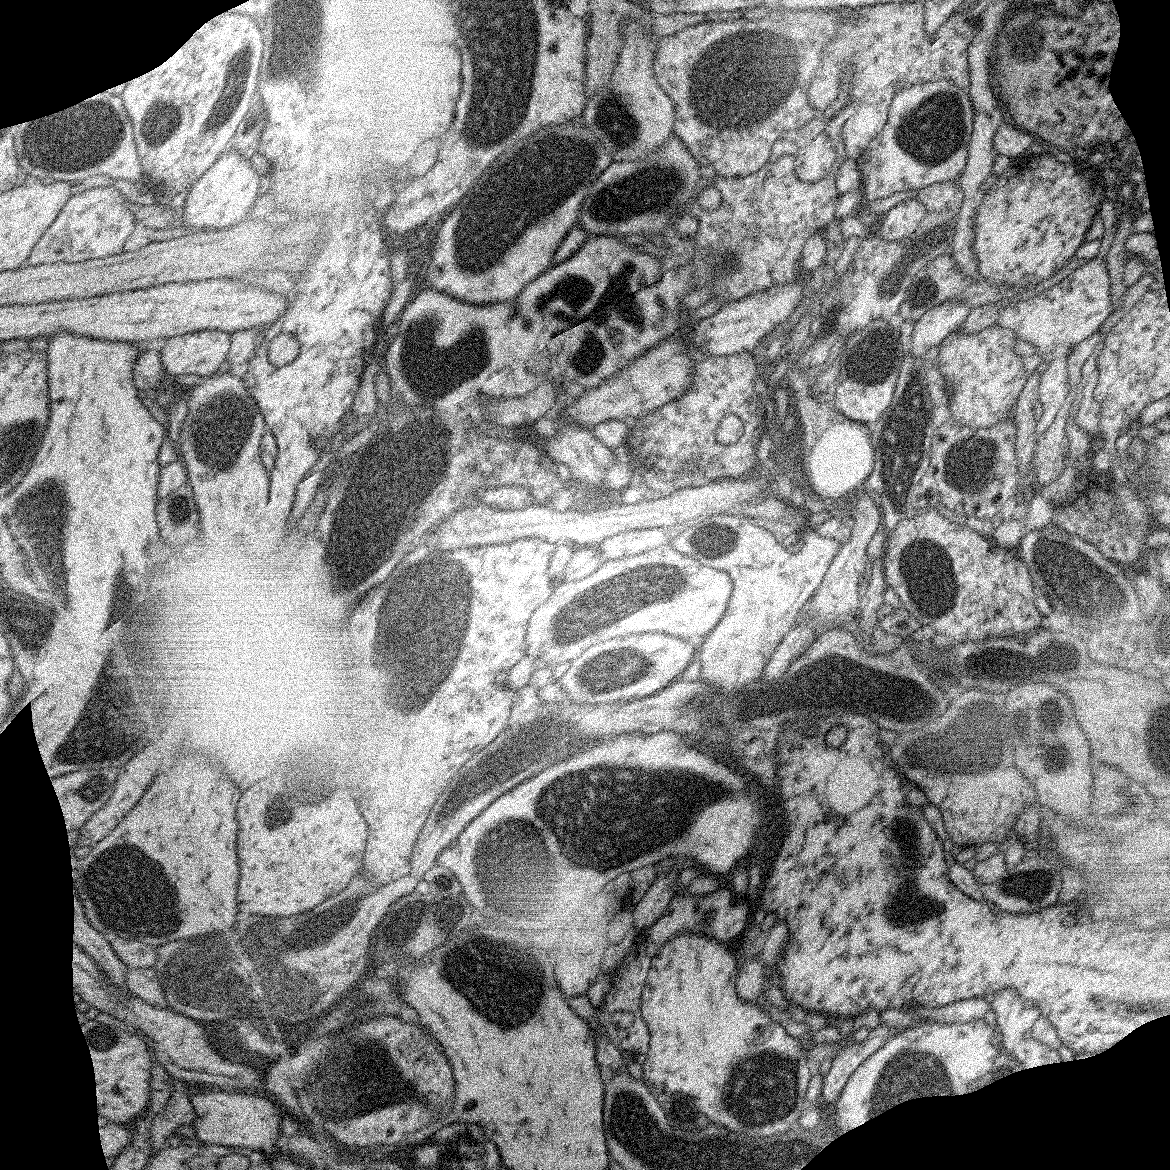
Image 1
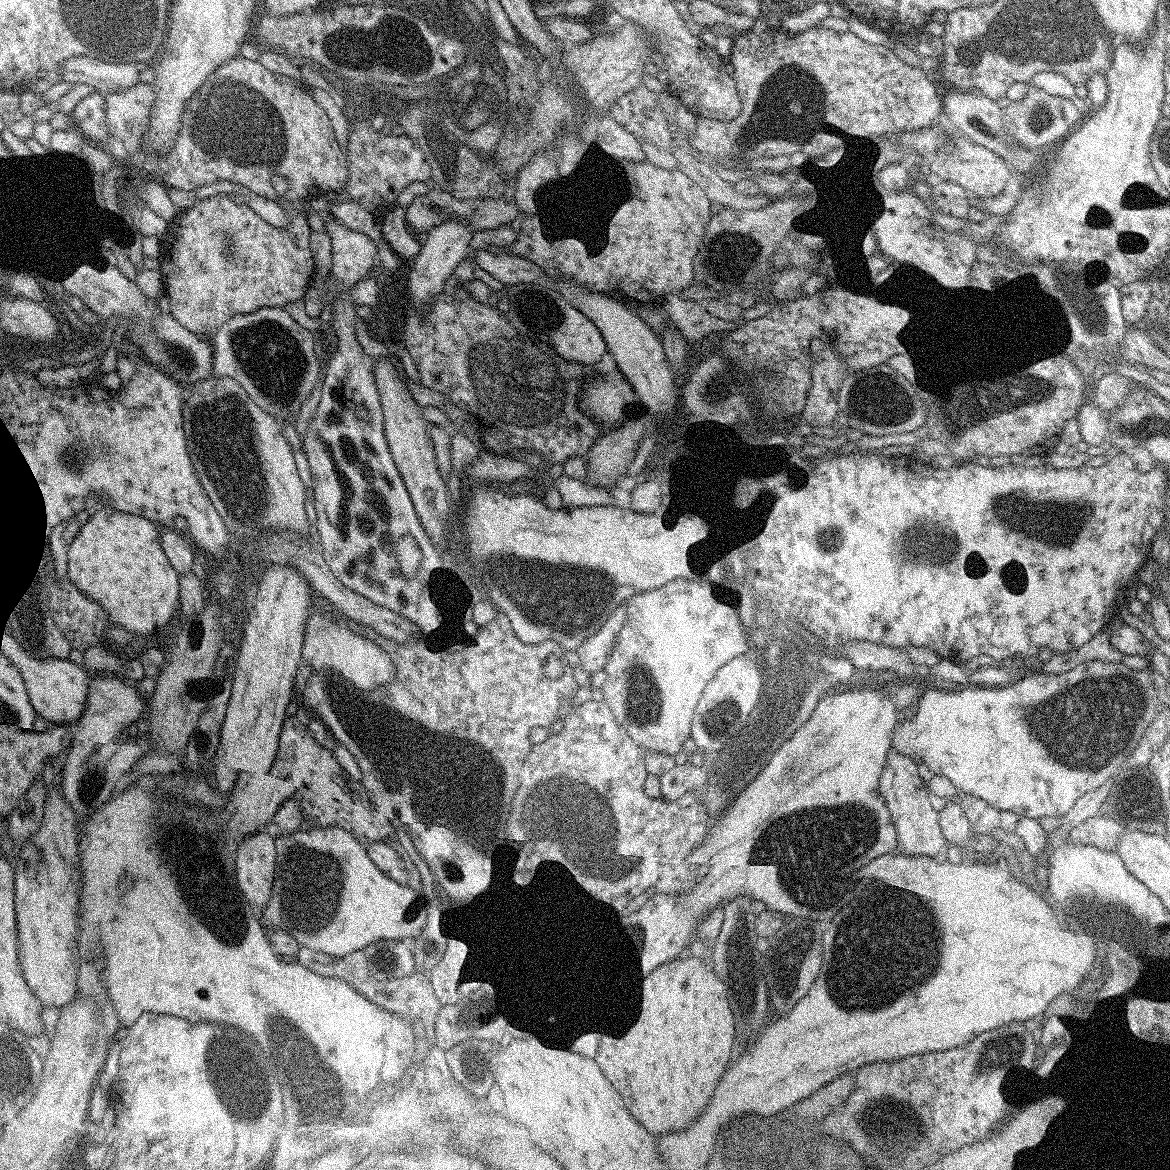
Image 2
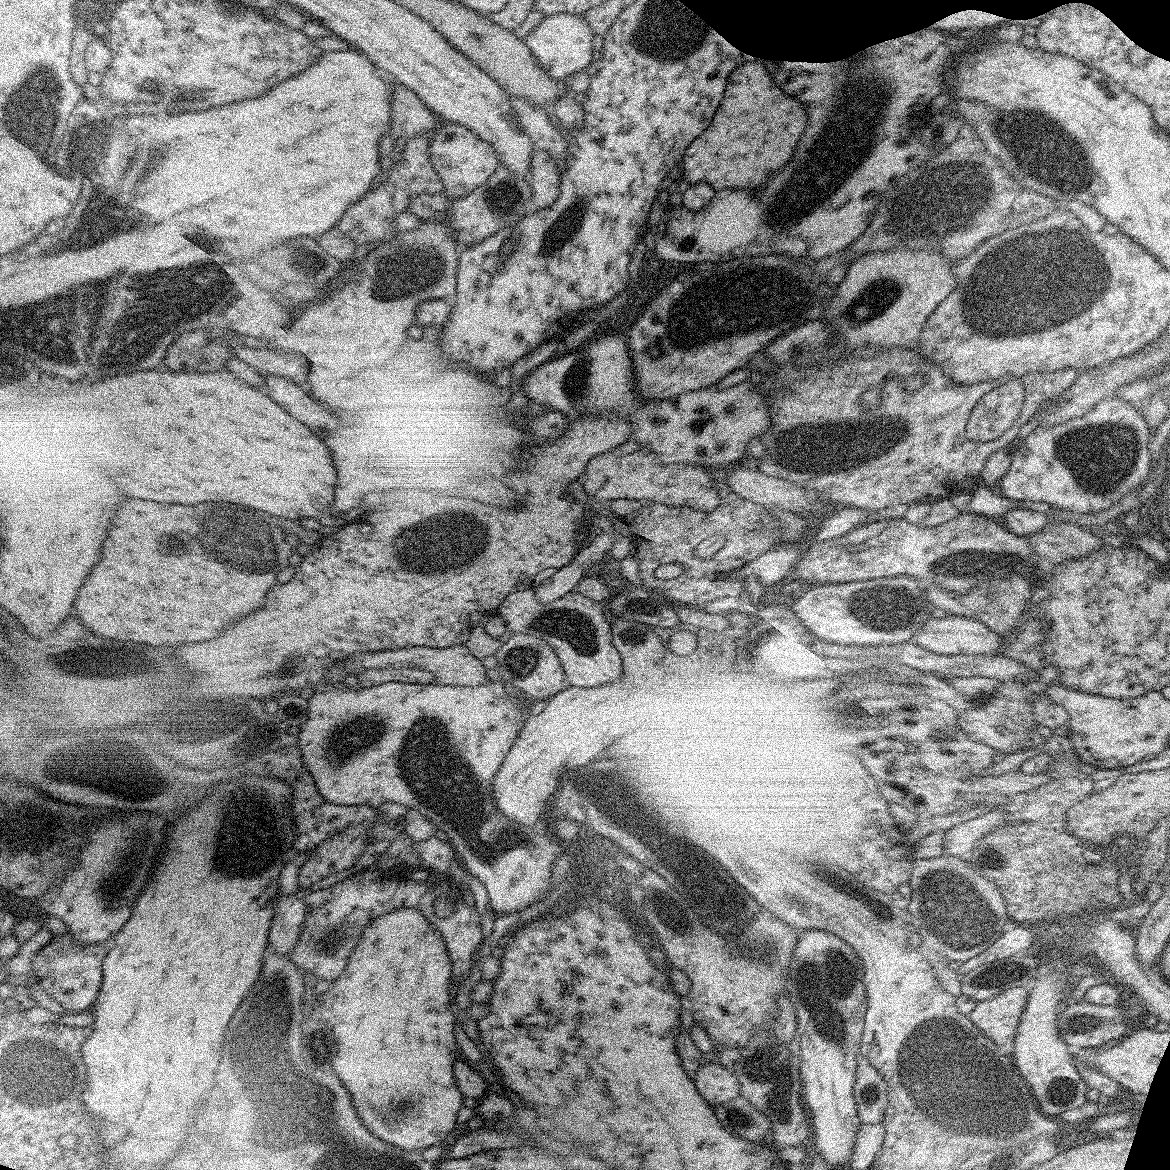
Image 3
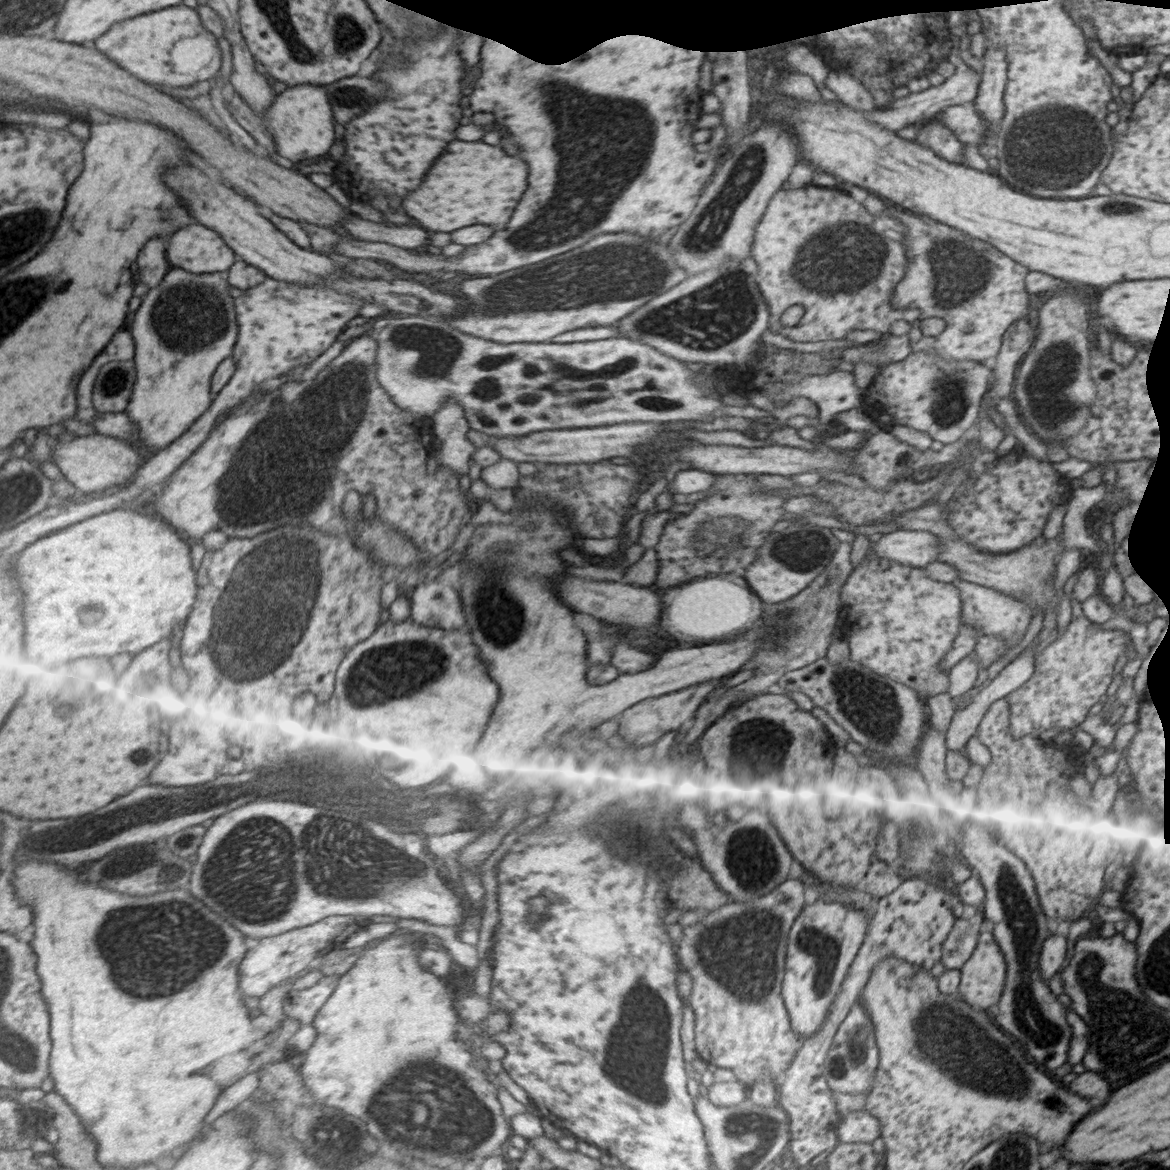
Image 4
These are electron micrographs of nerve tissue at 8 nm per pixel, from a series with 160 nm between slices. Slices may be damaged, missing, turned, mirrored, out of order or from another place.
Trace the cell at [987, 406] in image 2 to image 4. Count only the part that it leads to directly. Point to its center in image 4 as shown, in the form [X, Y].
[736, 966]

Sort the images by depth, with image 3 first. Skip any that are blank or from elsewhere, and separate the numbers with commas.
3, 1, 4, 2

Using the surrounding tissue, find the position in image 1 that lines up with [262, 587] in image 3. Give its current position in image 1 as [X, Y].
[346, 804]

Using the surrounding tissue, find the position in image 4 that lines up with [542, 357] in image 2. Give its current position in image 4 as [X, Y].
[749, 559]

